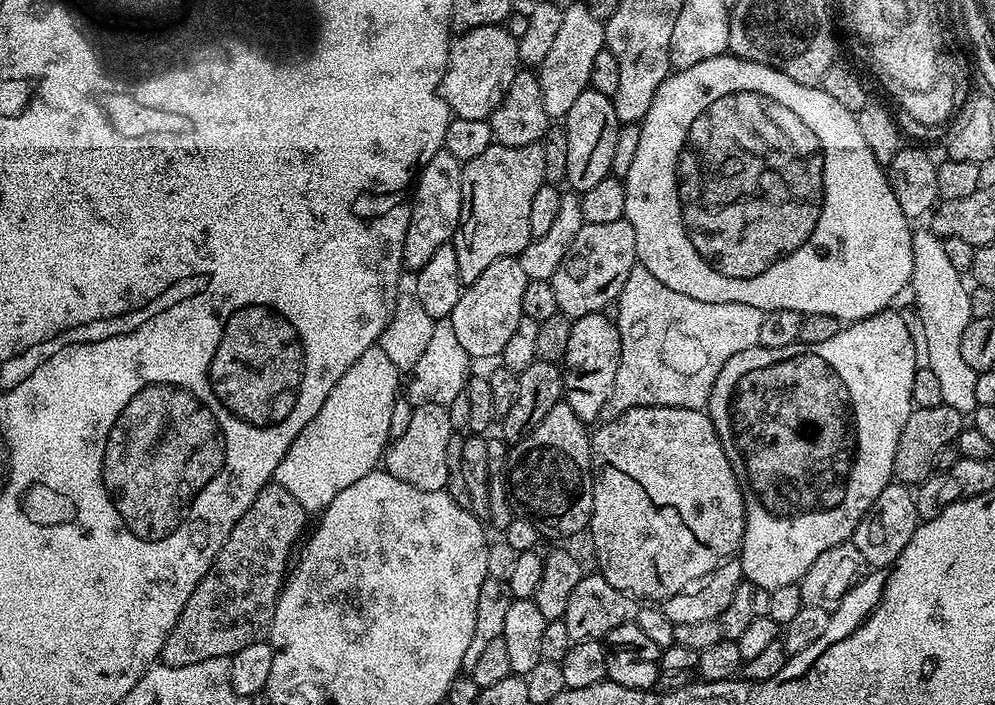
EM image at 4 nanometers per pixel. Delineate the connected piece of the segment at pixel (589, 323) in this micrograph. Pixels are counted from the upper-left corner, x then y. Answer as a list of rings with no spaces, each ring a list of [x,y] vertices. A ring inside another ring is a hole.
[[[602,312],[577,316],[572,320],[570,339],[566,341],[566,354],[562,361],[562,400],[570,406],[570,410],[574,410],[574,414],[578,414],[584,425],[595,425],[601,419],[600,411],[609,407],[614,374],[618,374],[618,362],[621,358],[622,338],[616,322],[604,318]]]

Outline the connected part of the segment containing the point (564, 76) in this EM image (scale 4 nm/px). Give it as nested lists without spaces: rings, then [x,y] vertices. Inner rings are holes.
[[[582,2],[567,5],[562,14],[562,27],[546,58],[538,65],[538,75],[542,86],[542,106],[546,106],[549,118],[563,118],[567,116],[570,106],[578,94],[590,87],[590,69],[594,67],[594,58],[606,46],[604,43],[605,21],[599,20],[594,13]]]

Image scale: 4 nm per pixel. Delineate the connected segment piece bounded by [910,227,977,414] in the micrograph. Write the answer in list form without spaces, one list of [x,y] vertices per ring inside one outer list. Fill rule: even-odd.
[[[927,227],[911,233],[910,256],[914,260],[912,267],[911,303],[918,318],[922,318],[922,327],[926,330],[926,342],[930,345],[930,370],[938,377],[942,389],[942,404],[958,410],[962,414],[976,411],[974,382],[976,372],[962,360],[962,336],[966,326],[972,321],[969,285],[964,285],[965,277],[954,270],[948,261],[944,240]],[[925,228],[925,229],[924,229]]]

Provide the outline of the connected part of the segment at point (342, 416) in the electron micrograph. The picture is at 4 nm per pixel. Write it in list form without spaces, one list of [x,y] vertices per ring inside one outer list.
[[[379,346],[366,350],[342,378],[338,378],[338,386],[330,390],[330,398],[322,402],[322,410],[290,442],[290,450],[286,450],[286,458],[278,462],[275,483],[282,486],[282,490],[292,495],[304,507],[305,513],[319,514],[346,490],[346,486],[358,482],[358,478],[366,478],[366,474],[377,471],[378,465],[383,461],[385,451],[390,443],[388,431],[390,430],[390,417],[394,410],[394,402],[402,392],[402,372],[390,362],[389,355]]]

